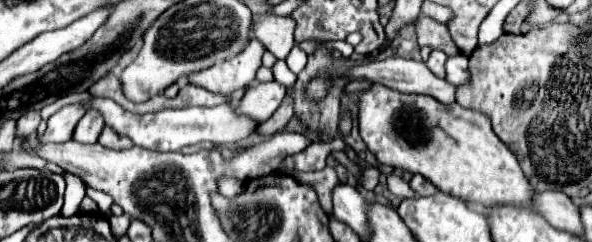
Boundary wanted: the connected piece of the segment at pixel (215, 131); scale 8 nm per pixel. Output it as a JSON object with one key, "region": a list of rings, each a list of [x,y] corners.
{"region":[[[91,98],[87,102],[81,102],[85,110],[97,110],[105,124],[111,126],[115,132],[129,136],[137,146],[149,148],[149,150],[159,150],[159,152],[175,152],[181,150],[183,146],[199,144],[199,142],[213,142],[213,144],[223,144],[231,146],[237,144],[239,140],[247,138],[253,134],[257,128],[257,122],[253,122],[247,116],[237,116],[231,104],[221,104],[213,108],[181,108],[181,110],[161,110],[153,114],[133,114],[121,108],[117,102],[111,98]]]}

